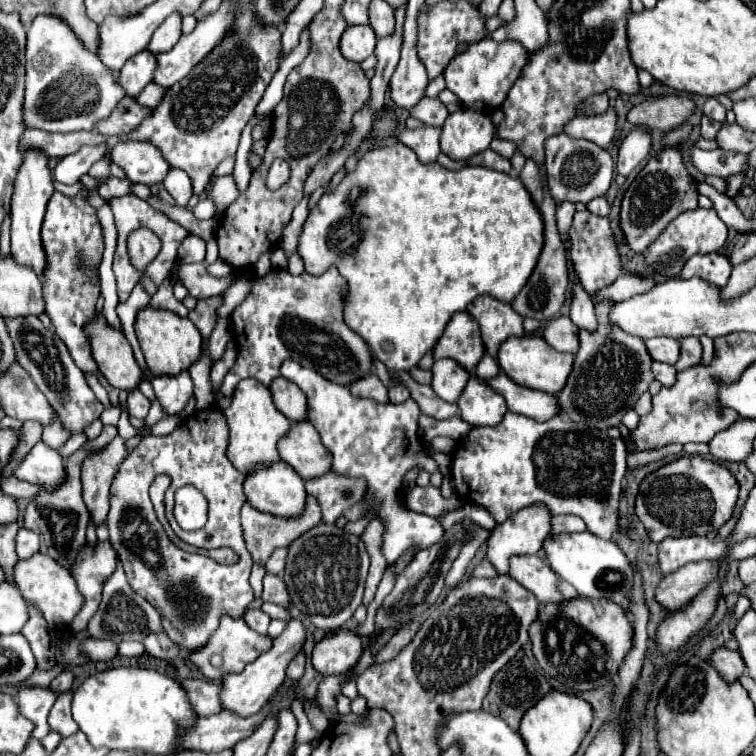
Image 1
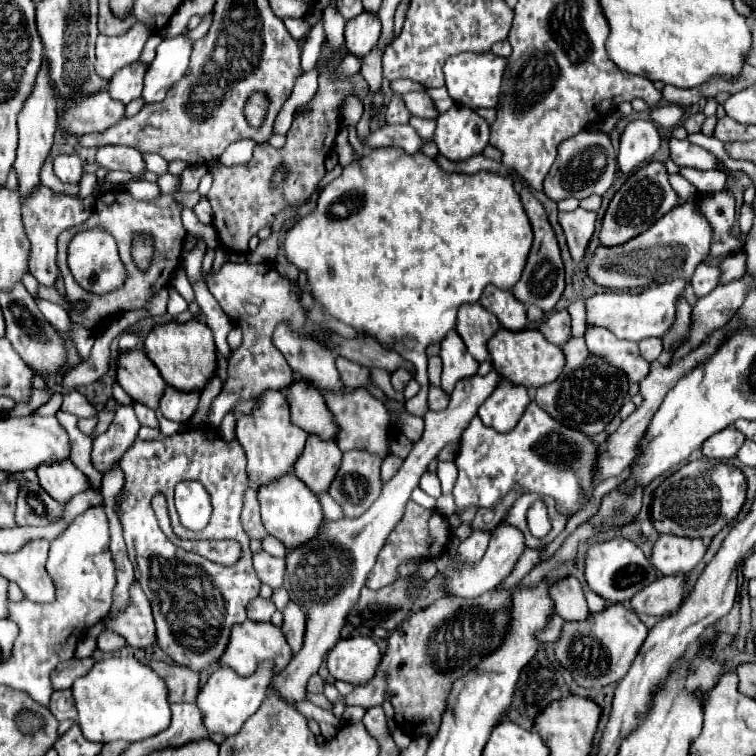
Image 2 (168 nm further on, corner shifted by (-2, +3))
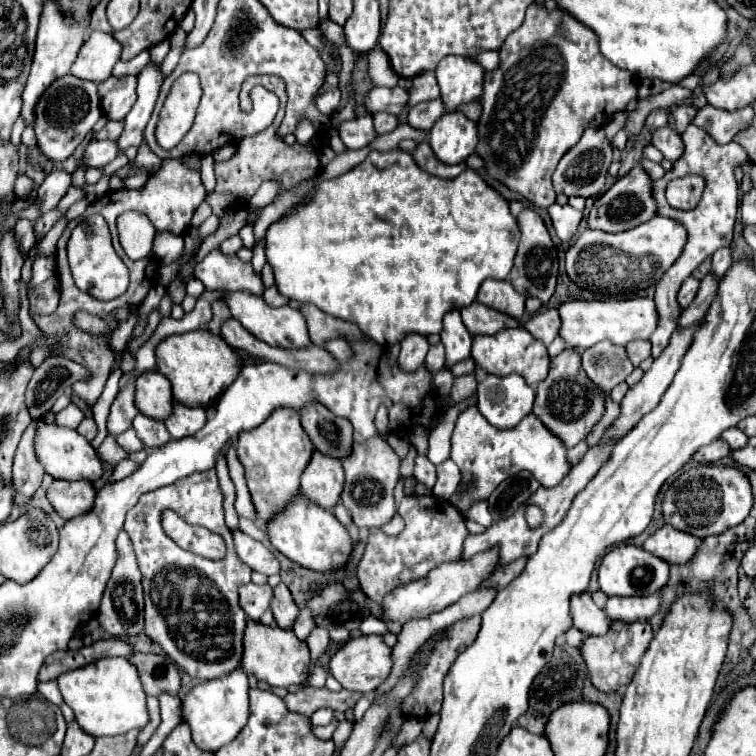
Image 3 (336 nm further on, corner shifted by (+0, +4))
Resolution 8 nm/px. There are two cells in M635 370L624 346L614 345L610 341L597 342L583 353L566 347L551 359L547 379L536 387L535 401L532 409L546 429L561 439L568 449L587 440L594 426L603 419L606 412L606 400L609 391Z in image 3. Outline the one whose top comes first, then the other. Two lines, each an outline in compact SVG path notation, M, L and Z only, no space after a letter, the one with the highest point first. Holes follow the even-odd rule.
M610 341L597 342L582 353L582 369L585 369L590 381L609 392L635 370L624 346L614 345Z
M566 347L551 359L547 379L536 387L532 413L545 424L550 433L559 437L568 449L572 449L581 440L587 440L594 426L603 419L606 400L609 398L610 393L598 389L590 381L585 369L582 369L582 353Z

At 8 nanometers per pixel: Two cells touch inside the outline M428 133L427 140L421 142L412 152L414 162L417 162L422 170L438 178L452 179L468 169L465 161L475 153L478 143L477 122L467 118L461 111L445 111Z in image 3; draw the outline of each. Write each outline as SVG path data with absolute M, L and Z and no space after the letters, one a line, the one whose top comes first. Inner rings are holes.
M445 111L428 133L428 144L435 156L445 164L460 164L475 153L477 122L467 118L461 111Z
M428 141L421 142L419 146L412 152L414 162L417 162L418 166L429 172L429 175L437 176L438 178L443 179L452 179L459 176L461 172L467 170L467 164L465 161L460 164L445 164L441 162L437 156L435 156L433 149L431 149Z

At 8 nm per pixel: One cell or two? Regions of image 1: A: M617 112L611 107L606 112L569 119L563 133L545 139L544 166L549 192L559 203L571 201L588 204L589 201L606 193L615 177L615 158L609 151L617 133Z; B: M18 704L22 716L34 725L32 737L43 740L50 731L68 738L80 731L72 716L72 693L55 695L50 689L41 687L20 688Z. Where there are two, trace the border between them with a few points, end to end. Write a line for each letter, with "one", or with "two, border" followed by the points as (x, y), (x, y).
A: two, border (563, 133), (594, 141), (603, 148), (608, 149)
B: two, border (58, 695), (48, 711), (47, 723), (51, 730)

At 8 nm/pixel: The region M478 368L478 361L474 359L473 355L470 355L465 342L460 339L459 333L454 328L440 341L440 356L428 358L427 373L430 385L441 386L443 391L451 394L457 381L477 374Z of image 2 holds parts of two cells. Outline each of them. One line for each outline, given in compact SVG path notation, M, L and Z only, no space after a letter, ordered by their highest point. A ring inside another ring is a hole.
M454 329L440 341L440 356L442 360L441 388L448 394L461 379L477 374L479 363L470 355L463 339Z
M433 356L428 358L427 373L430 385L441 386L441 377L442 377L441 356Z

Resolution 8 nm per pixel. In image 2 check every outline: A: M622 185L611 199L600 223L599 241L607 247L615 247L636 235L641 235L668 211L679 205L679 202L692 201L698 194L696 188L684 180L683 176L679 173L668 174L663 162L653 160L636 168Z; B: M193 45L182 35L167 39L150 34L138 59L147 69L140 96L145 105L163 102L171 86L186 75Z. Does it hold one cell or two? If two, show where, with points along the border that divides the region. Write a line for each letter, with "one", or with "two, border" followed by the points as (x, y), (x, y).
A: two, border (668, 174), (668, 183), (681, 200)
B: two, border (163, 37), (156, 46), (154, 57), (148, 66)

